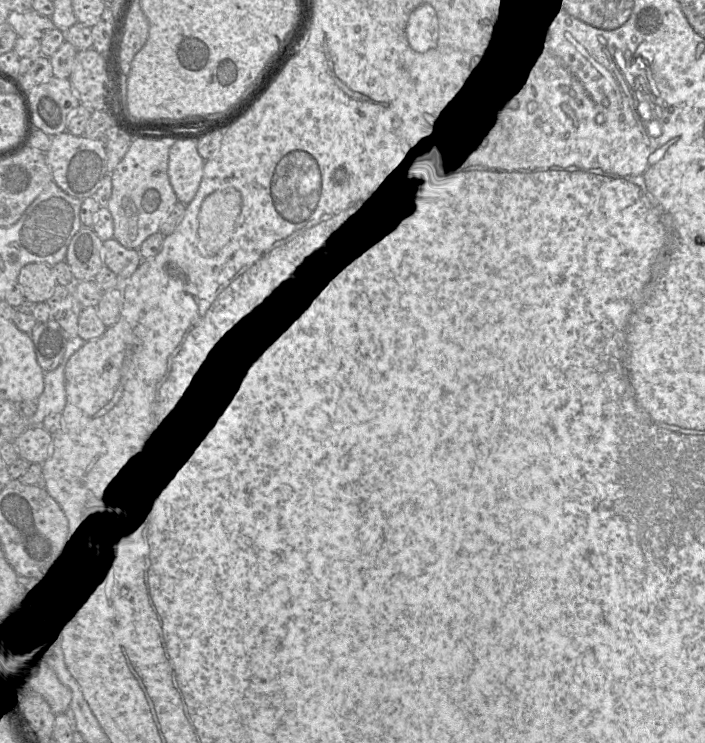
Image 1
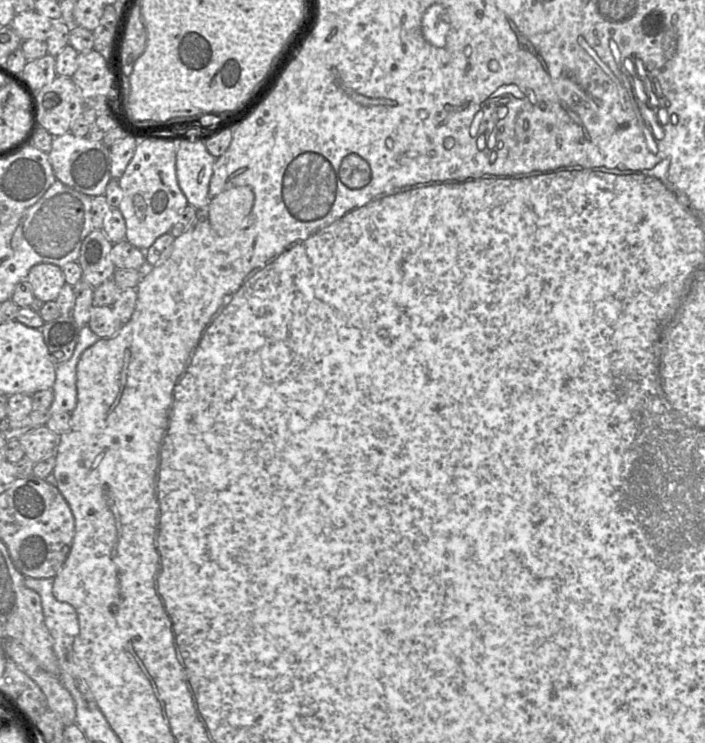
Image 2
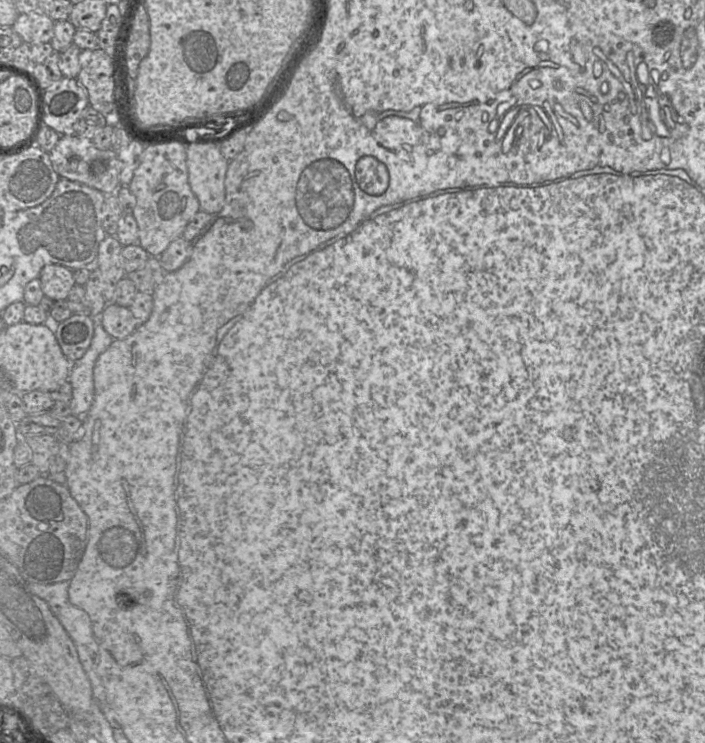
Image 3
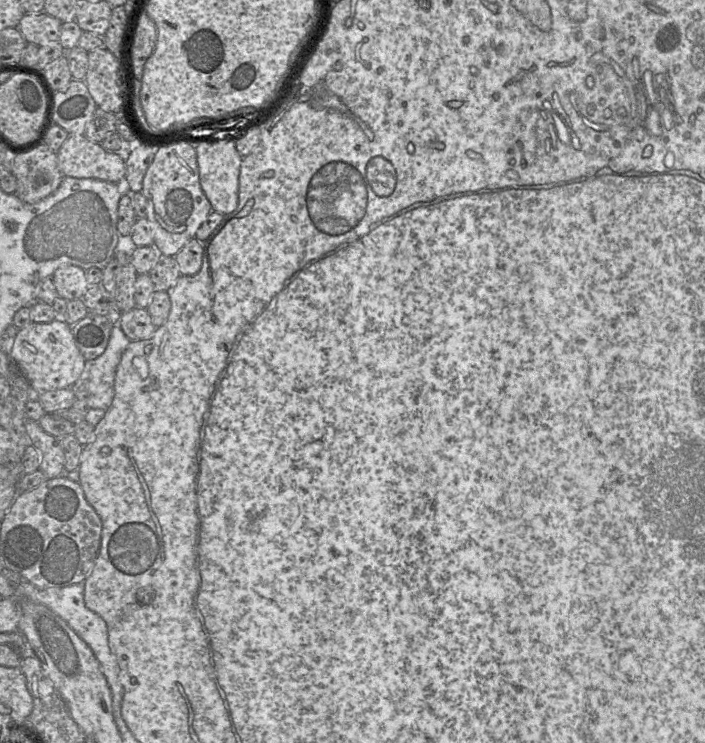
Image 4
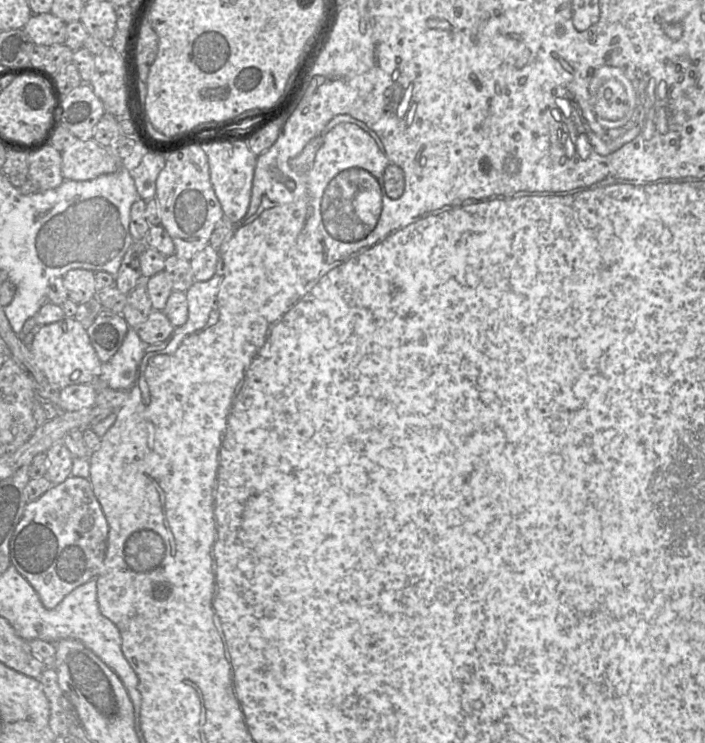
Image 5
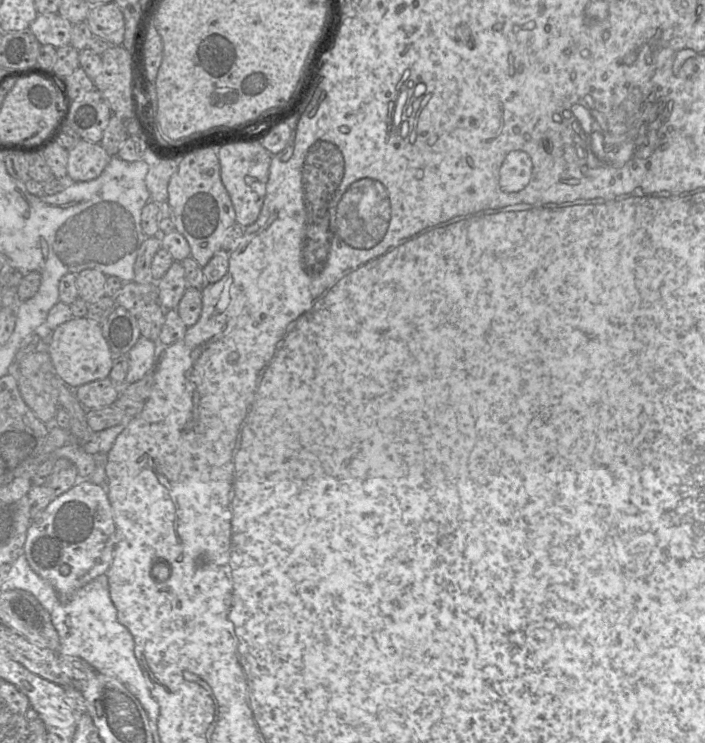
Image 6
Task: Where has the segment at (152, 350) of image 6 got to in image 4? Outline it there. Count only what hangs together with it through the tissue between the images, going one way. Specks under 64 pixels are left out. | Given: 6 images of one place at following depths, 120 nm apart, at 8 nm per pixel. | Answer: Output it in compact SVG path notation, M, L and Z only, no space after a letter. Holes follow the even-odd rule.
M114 325L103 355L88 363L87 409L110 408L114 398L116 369L130 343L121 328Z

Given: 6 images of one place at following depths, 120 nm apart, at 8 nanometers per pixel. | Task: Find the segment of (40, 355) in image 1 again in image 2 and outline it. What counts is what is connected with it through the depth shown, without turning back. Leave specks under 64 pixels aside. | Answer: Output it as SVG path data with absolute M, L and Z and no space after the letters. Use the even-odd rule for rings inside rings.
M62 314L41 327L48 353L56 366L72 357L81 327L71 315L62 316Z

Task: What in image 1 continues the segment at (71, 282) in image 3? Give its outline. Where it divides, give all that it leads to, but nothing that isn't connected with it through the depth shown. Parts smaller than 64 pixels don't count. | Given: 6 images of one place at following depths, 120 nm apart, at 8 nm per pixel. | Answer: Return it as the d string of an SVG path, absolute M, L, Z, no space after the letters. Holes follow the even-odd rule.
M34 262L21 268L17 284L26 300L45 303L58 283L49 265Z

